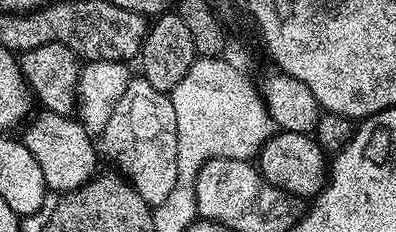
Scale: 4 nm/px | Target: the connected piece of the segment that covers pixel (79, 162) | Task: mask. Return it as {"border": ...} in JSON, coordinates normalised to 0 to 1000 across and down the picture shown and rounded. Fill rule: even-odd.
{"border":[[[109,478],[101,491],[101,504],[81,500],[66,526],[68,560],[53,573],[53,603],[83,668],[83,685],[93,685],[93,703],[104,720],[104,754],[114,754],[121,819],[149,841],[174,832],[242,759],[242,612],[240,625],[230,612],[237,608],[232,578],[222,573],[197,517],[157,487]],[[179,513],[182,522],[177,522]]]}

